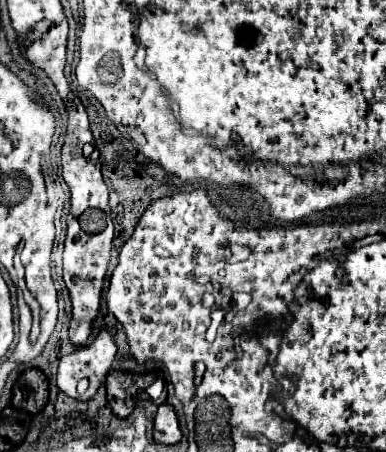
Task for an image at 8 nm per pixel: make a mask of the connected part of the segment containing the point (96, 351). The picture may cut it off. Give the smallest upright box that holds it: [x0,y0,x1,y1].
[57,330,117,400]

